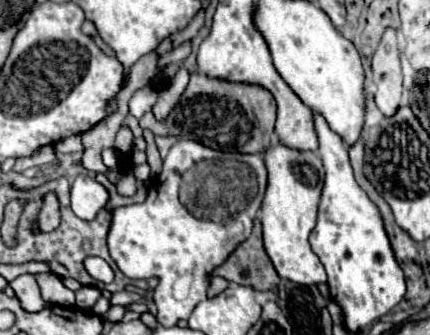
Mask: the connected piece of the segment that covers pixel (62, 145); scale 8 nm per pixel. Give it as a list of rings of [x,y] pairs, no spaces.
[[[68,136],[66,140],[60,140],[56,144],[58,152],[80,152],[84,148],[82,144],[82,136]]]

